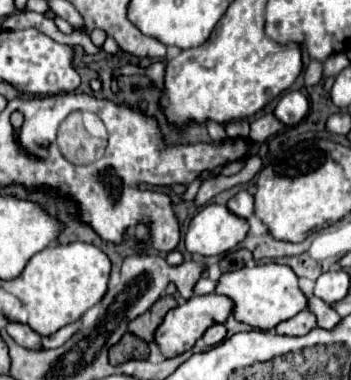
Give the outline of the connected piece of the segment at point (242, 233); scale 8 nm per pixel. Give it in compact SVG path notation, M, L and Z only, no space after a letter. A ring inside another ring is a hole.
M207 204L189 222L185 246L191 254L225 254L243 242L247 232L249 222L245 218L235 218L227 206Z

